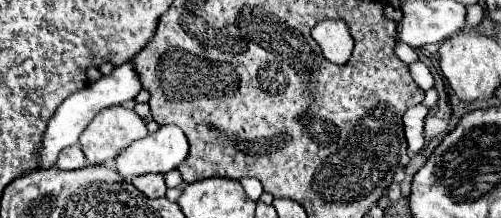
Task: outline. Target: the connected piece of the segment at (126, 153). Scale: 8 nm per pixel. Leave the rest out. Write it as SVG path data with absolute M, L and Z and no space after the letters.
M162 125L156 133L134 141L116 159L116 171L130 181L146 173L168 173L188 155L188 141L180 127Z

